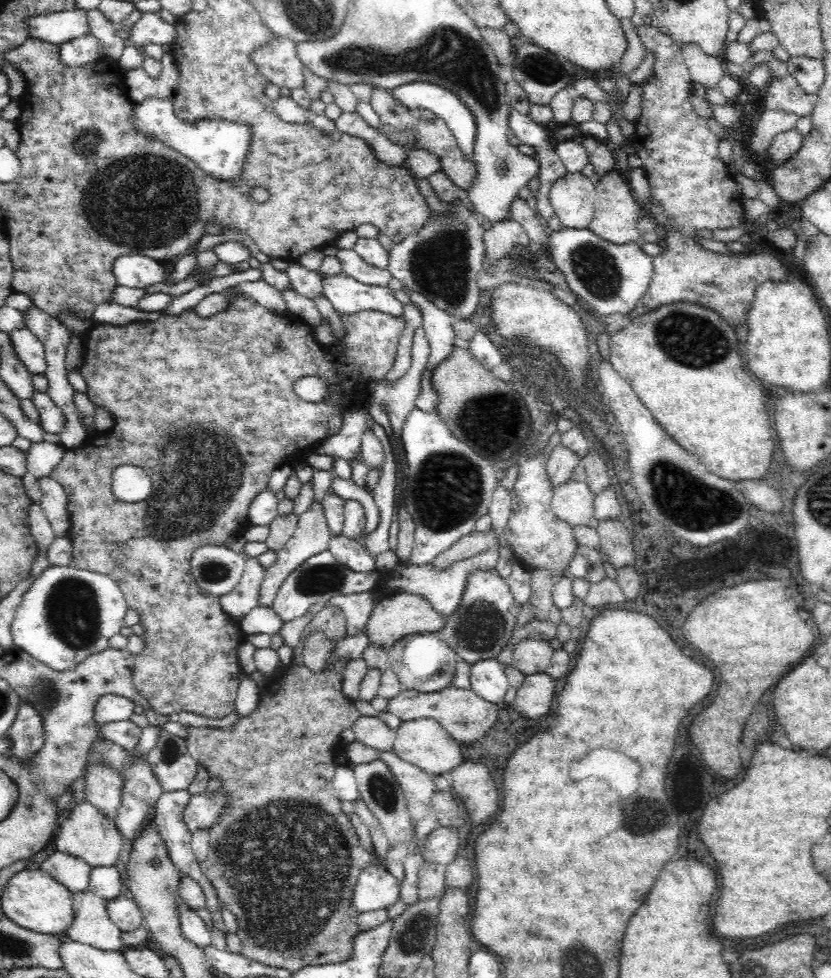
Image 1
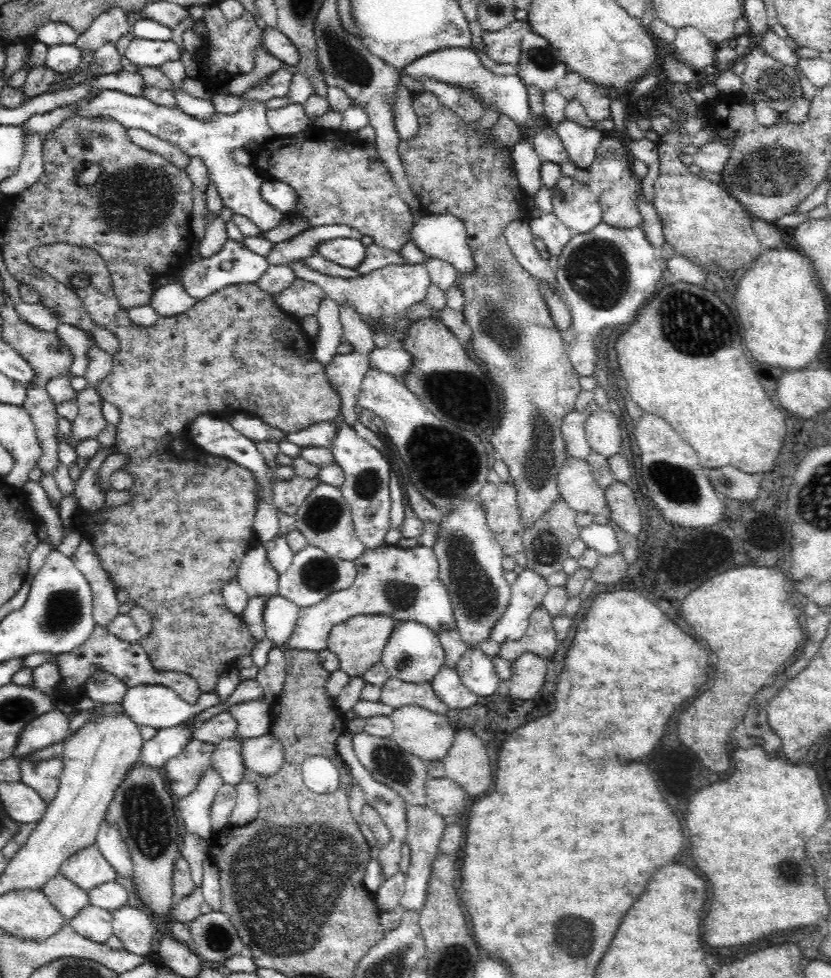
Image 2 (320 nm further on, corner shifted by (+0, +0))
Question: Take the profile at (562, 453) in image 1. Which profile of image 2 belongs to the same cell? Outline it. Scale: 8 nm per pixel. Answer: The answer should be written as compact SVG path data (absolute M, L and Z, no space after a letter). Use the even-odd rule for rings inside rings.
M574 409L562 418L561 424L561 433L566 441L567 454L580 460L585 460L591 452L585 433L586 418L586 412Z

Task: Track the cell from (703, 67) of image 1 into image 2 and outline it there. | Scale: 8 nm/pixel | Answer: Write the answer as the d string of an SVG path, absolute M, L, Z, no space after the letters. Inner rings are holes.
M684 27L676 29L673 53L677 59L688 67L703 71L706 66L716 65L715 48L716 44L696 27Z

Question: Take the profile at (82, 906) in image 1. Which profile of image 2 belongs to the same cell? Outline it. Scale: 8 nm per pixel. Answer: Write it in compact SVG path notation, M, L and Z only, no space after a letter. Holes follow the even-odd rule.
M89 904L78 912L70 925L80 936L98 944L106 944L113 934L112 921L112 912Z

